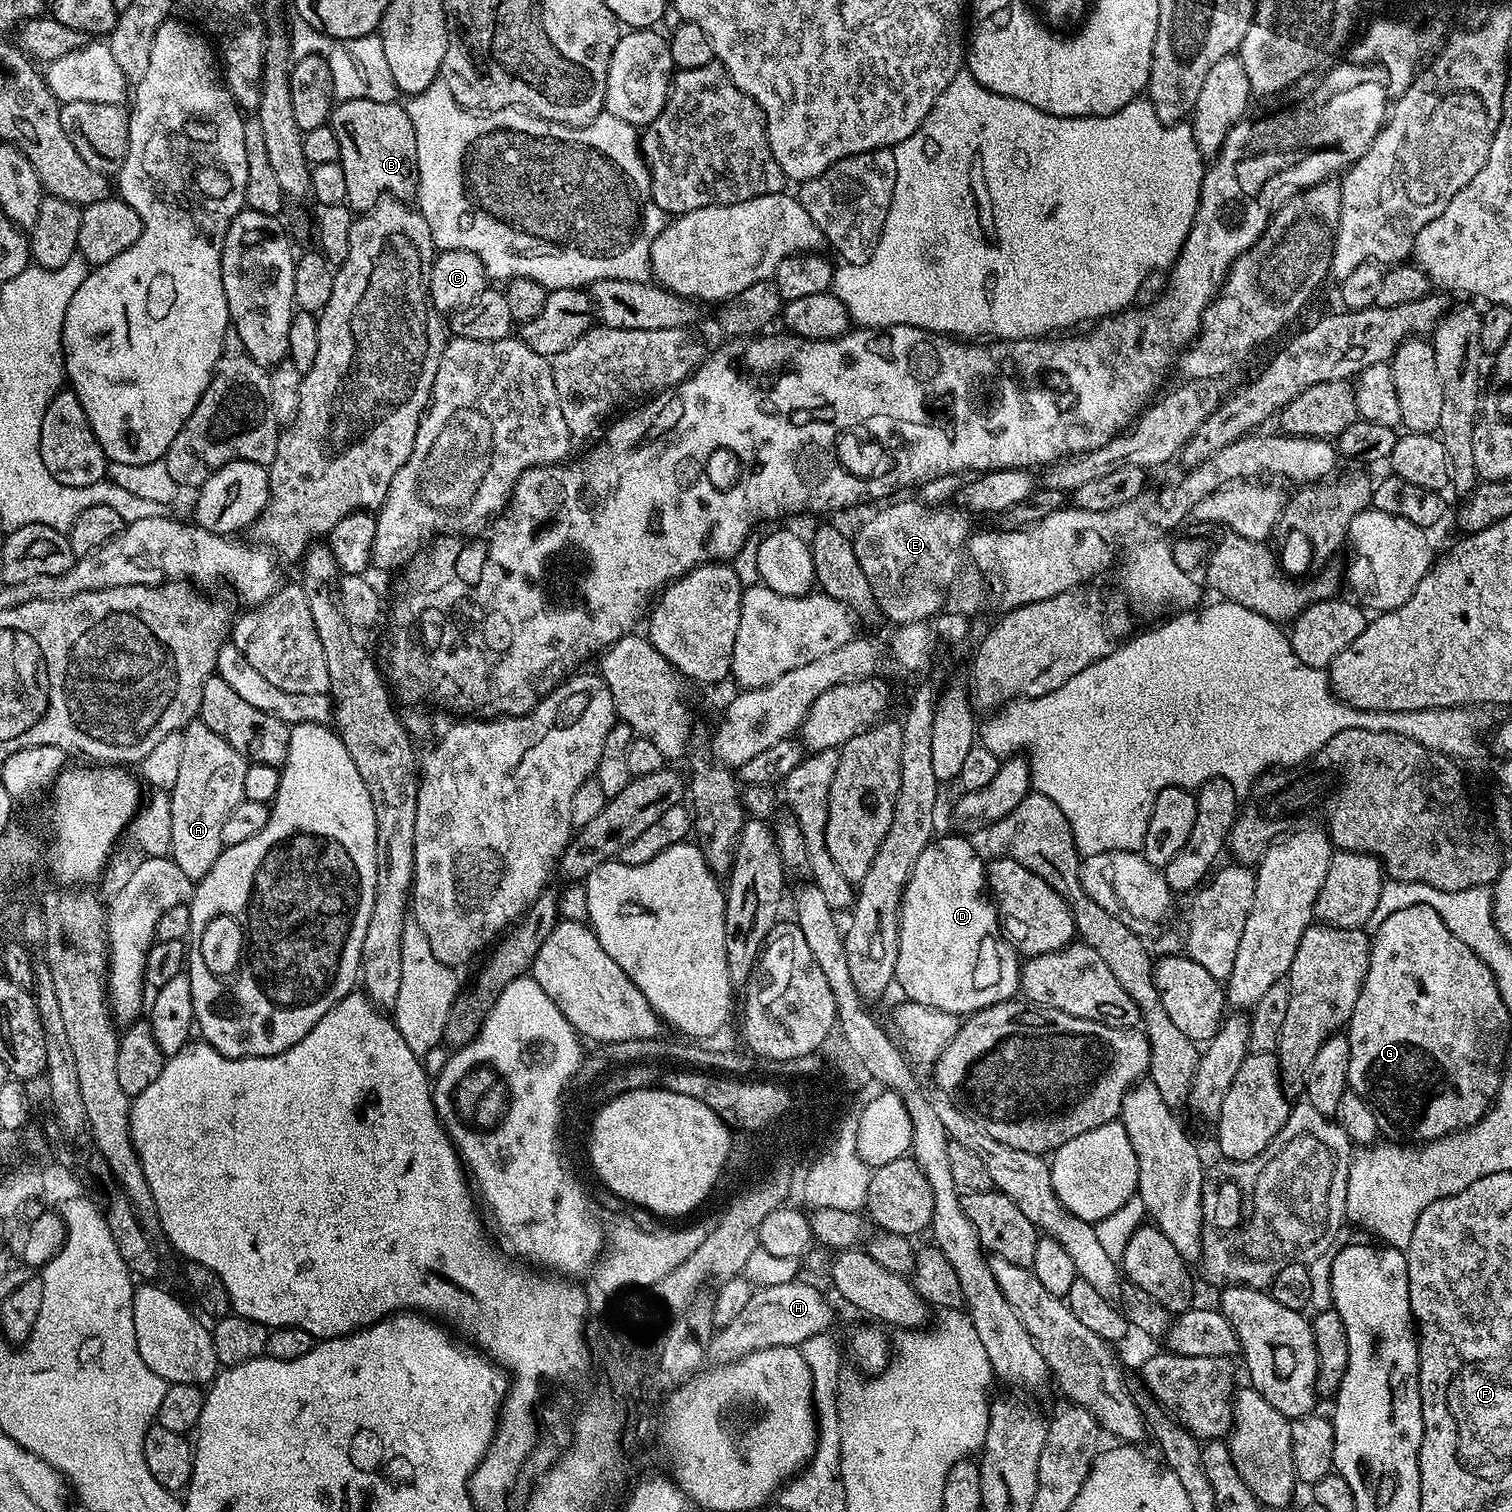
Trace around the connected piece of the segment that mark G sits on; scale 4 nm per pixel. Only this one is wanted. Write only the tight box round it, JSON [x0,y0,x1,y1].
[1346,905,1510,1142]

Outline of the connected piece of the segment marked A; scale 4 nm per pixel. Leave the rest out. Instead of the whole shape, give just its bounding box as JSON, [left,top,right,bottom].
[170,722,249,882]

